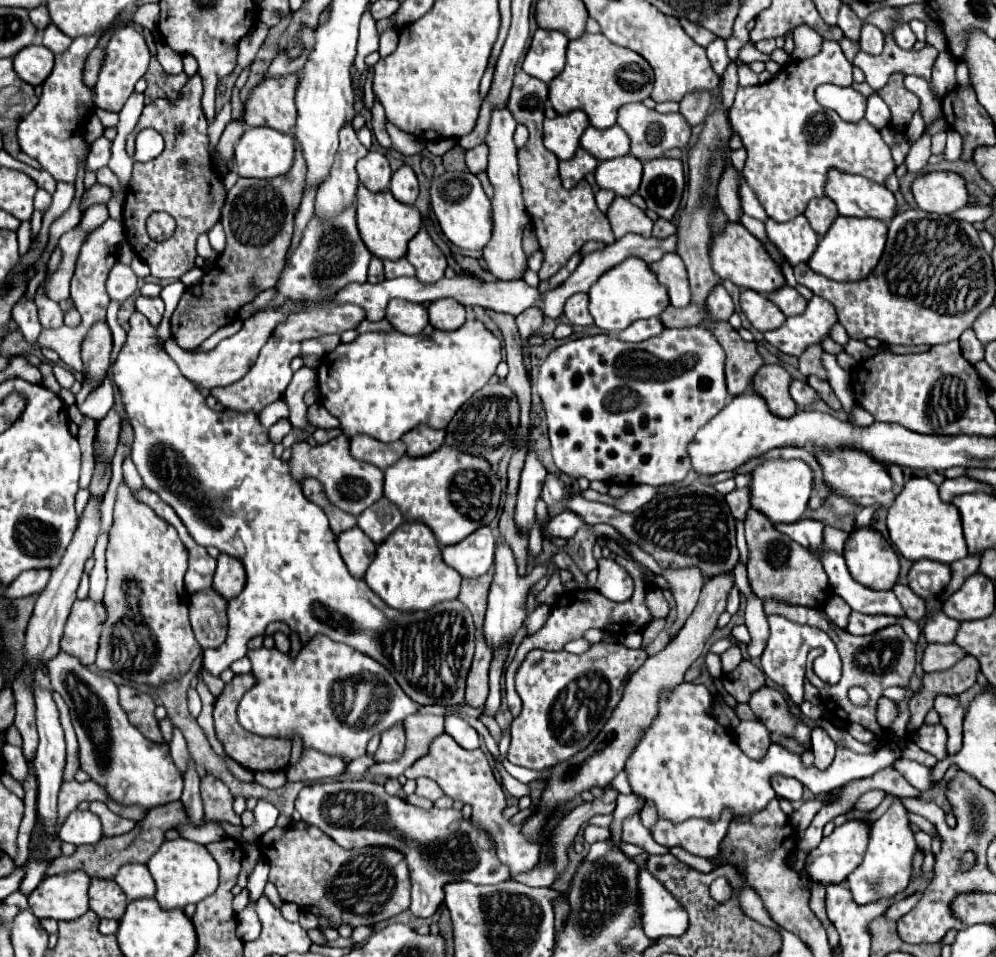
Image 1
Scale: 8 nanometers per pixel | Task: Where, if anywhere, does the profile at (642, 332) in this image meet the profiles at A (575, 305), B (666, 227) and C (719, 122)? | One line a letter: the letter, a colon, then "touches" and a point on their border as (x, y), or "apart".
A: apart
B: apart
C: touches (661, 322)

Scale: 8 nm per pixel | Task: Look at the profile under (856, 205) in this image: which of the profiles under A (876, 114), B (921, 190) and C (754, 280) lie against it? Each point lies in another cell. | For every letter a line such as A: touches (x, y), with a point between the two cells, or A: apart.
A: apart
B: apart
C: apart

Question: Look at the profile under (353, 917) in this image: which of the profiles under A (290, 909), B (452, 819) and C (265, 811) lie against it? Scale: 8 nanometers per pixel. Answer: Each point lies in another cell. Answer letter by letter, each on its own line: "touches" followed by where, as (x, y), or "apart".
A: touches (295, 903)
B: touches (369, 846)
C: touches (264, 833)

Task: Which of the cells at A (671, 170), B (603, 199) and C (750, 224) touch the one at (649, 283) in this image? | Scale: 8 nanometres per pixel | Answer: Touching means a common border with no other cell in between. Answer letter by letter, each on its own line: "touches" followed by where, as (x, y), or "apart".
A: apart
B: apart
C: apart

